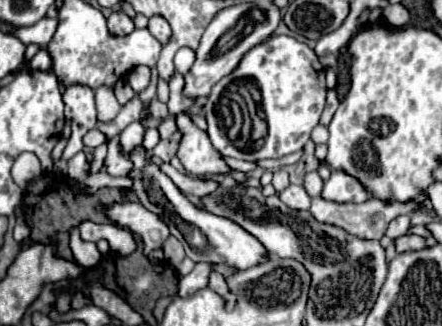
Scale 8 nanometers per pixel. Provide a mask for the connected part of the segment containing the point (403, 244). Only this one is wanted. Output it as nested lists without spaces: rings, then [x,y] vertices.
[[[402,235],[400,239],[394,241],[396,243],[396,251],[398,253],[406,253],[406,251],[420,251],[422,247],[426,247],[426,239],[424,237],[418,237],[418,235]]]

